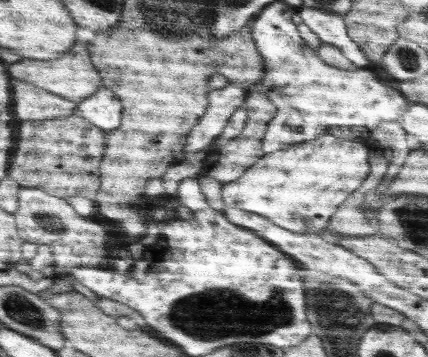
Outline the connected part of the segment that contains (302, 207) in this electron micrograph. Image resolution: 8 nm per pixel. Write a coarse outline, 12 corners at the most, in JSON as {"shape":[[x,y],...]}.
{"shape":[[322,134],[263,154],[226,206],[320,232],[362,186],[364,144]]}

